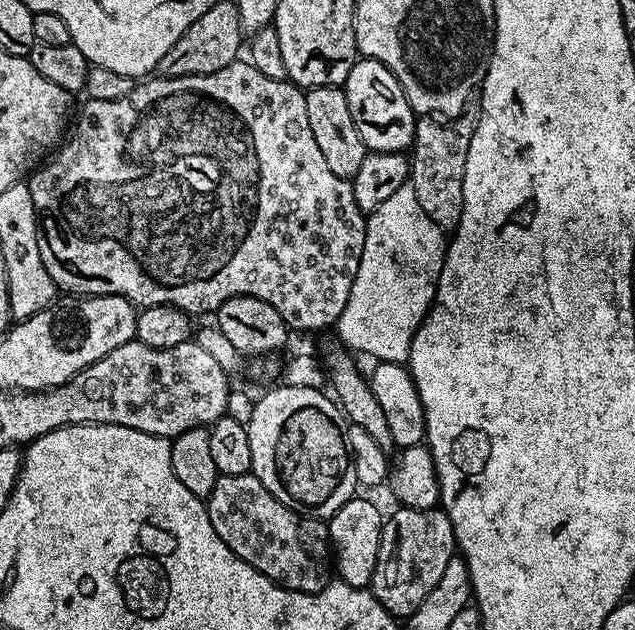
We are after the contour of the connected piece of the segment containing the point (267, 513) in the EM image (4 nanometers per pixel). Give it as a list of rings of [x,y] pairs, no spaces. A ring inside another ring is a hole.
[[[218,475],[205,508],[219,541],[271,582],[312,595],[331,582],[328,526],[280,503],[256,475]]]

